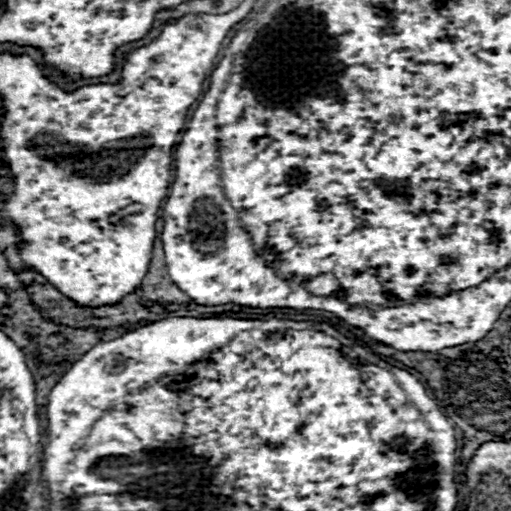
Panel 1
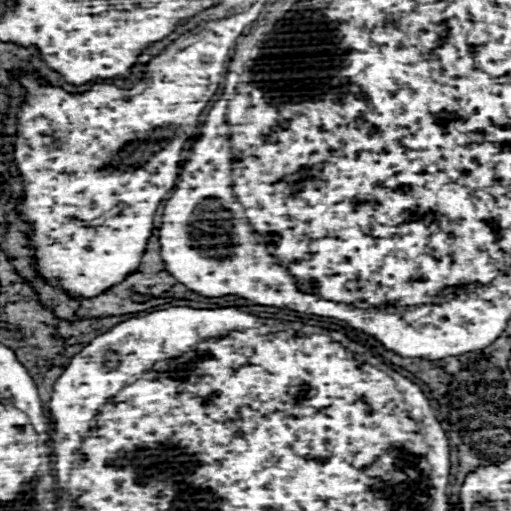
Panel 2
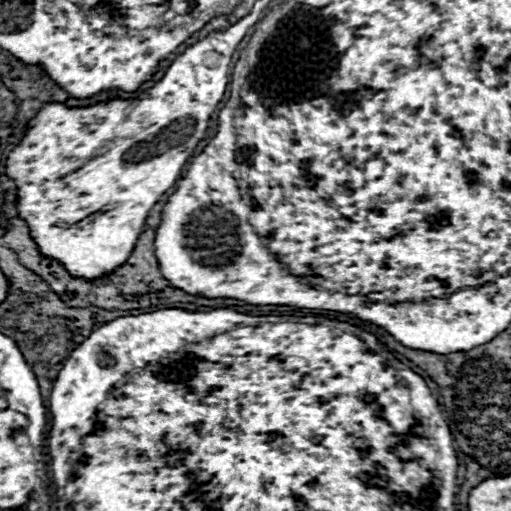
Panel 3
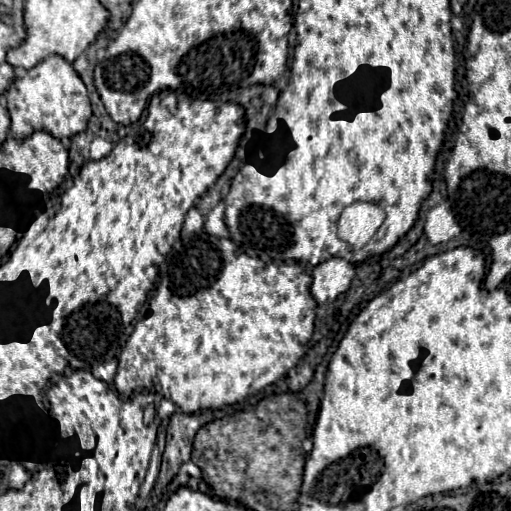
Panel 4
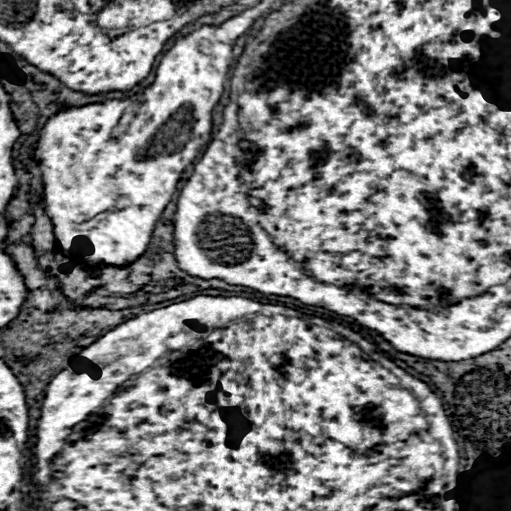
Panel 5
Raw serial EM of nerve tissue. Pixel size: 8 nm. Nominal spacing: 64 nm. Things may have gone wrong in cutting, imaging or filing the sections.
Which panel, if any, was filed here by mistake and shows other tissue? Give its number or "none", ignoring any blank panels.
4

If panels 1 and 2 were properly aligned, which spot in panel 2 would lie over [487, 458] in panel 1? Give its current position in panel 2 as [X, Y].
[475, 476]

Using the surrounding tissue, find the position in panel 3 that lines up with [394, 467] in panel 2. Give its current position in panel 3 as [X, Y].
[391, 459]

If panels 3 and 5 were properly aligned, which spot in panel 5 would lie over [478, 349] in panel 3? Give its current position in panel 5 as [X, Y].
[477, 359]

